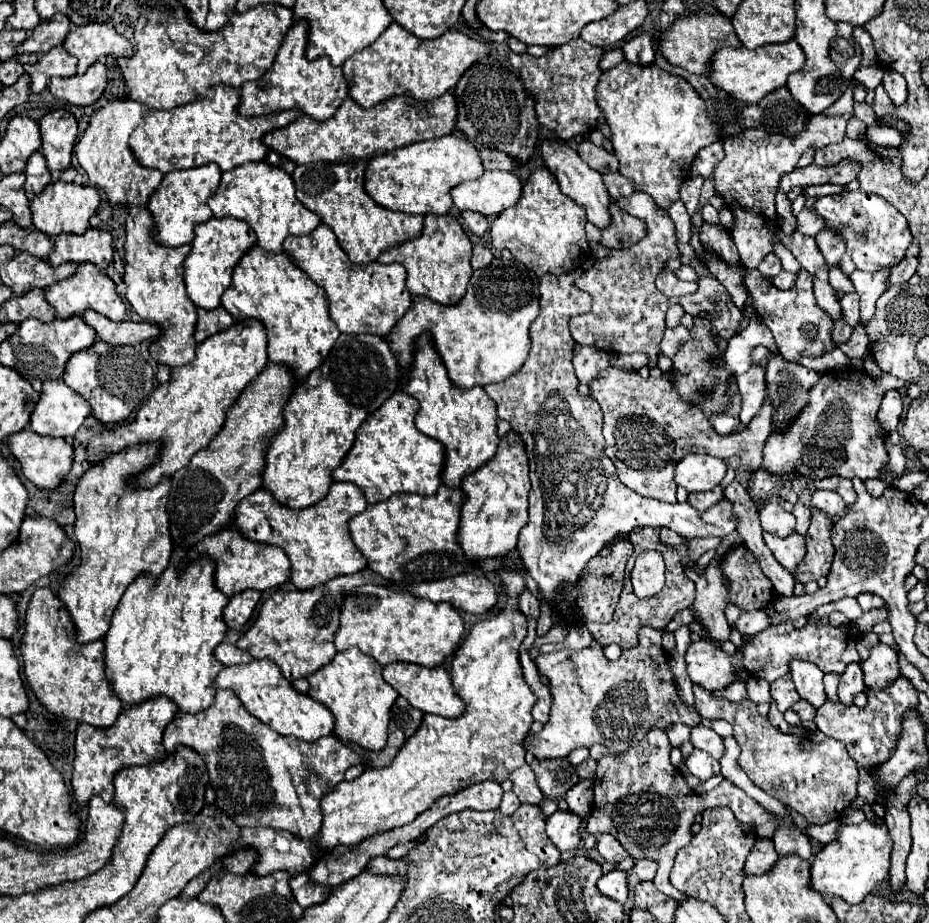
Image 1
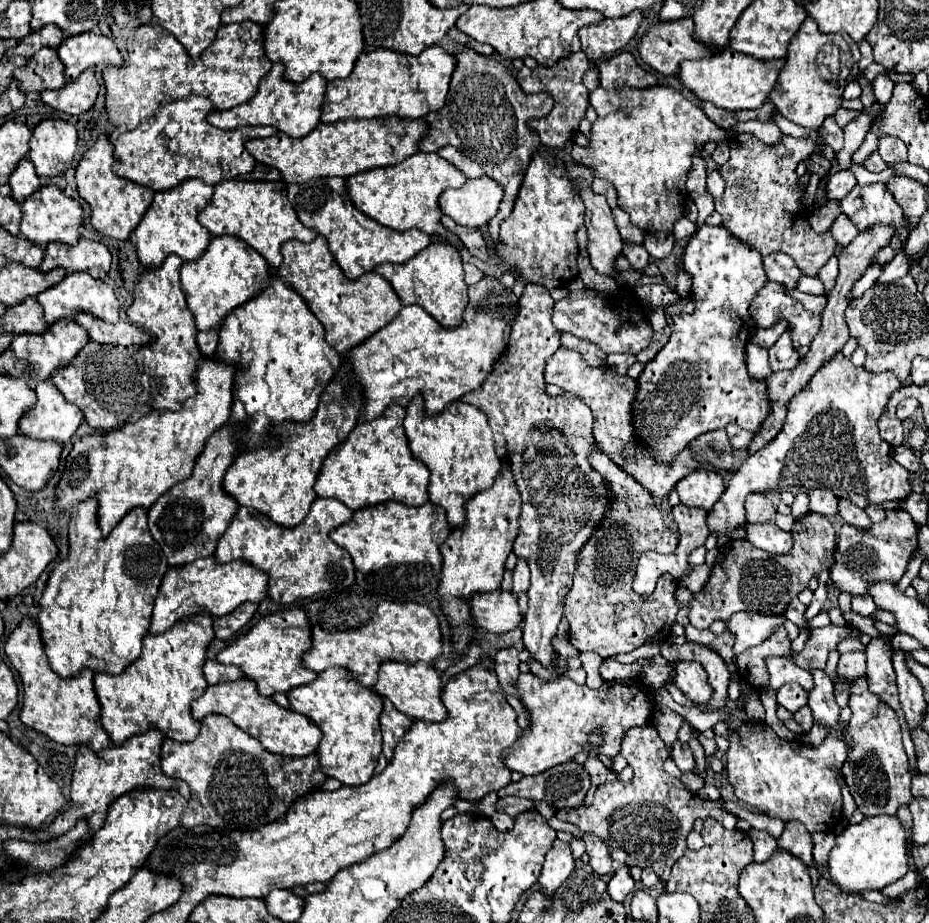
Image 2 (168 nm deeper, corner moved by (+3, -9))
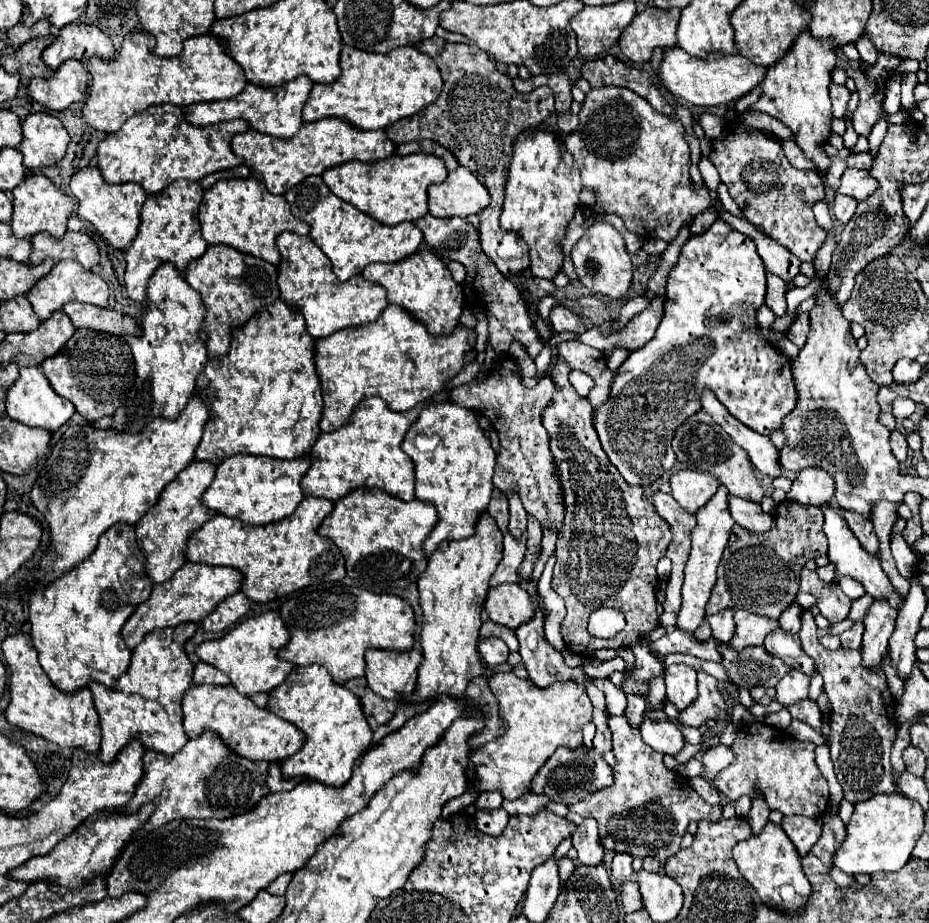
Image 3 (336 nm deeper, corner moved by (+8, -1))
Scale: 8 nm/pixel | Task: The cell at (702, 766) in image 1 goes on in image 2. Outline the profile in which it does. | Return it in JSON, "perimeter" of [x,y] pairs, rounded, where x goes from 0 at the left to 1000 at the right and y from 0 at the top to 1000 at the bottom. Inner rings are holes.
{"perimeter":[[[728,805],[721,820],[728,824],[728,829],[730,829],[730,833],[732,833],[734,837],[747,837],[747,835],[749,835],[749,824],[747,824],[745,814],[743,814],[741,807]]]}

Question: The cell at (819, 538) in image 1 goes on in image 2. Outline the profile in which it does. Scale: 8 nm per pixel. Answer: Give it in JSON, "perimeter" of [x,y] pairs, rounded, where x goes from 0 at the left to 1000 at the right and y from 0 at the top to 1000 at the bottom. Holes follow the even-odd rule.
{"perimeter":[[[870,556],[868,560],[859,562],[855,571],[861,573],[853,577],[855,593],[850,601],[827,601],[825,597],[809,593],[805,586],[784,586],[771,603],[762,632],[747,645],[741,666],[743,675],[751,681],[762,681],[766,673],[784,673],[794,662],[814,662],[820,666],[842,664],[844,653],[868,638],[874,625],[878,625],[883,619],[891,619],[900,593],[900,575],[893,562]]]}

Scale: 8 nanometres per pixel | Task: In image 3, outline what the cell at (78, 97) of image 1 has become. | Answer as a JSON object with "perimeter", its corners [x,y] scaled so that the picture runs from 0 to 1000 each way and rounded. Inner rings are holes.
{"perimeter":[[[70,66],[57,83],[33,86],[31,103],[51,118],[66,120],[94,105],[94,77],[87,66]]]}

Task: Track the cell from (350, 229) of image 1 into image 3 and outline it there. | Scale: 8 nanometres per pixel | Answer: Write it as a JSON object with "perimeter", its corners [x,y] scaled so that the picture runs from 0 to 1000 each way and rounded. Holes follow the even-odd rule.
{"perimeter":[[[330,192],[326,200],[309,207],[307,216],[313,222],[315,233],[322,237],[326,235],[326,239],[335,244],[335,259],[356,281],[358,296],[367,304],[386,298],[395,285],[427,285],[438,276],[445,276],[455,261],[455,252],[442,239],[423,246],[412,244],[358,211],[346,192]]]}

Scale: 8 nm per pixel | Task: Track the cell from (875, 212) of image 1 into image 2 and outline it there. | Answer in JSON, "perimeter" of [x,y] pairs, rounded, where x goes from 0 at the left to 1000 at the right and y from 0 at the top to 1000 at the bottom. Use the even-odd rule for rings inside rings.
{"perimeter":[[[941,198],[941,200],[921,200],[906,218],[904,218],[906,231],[924,246],[924,252],[930,252],[932,248],[939,248],[943,244],[958,244],[962,246],[962,255],[958,259],[958,263],[954,268],[949,268],[936,283],[936,287],[952,287],[958,285],[969,272],[971,272],[971,263],[977,259],[977,248],[973,246],[973,233],[971,233],[971,224],[962,220],[960,211],[954,207],[952,198]]]}

